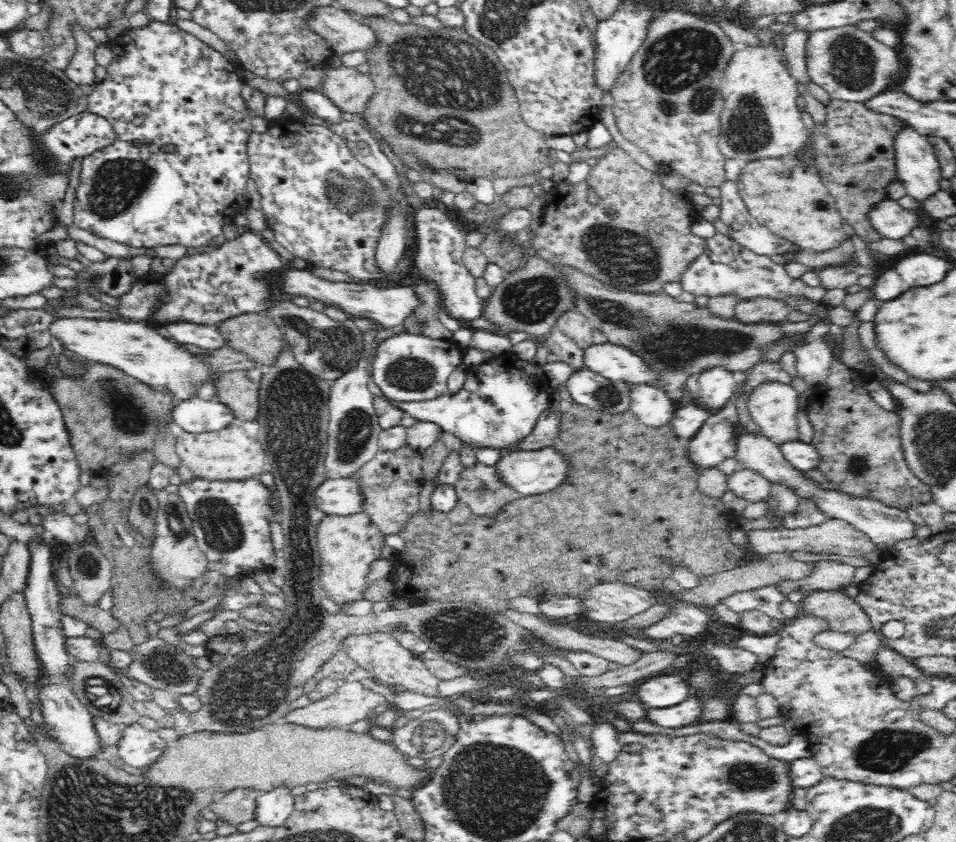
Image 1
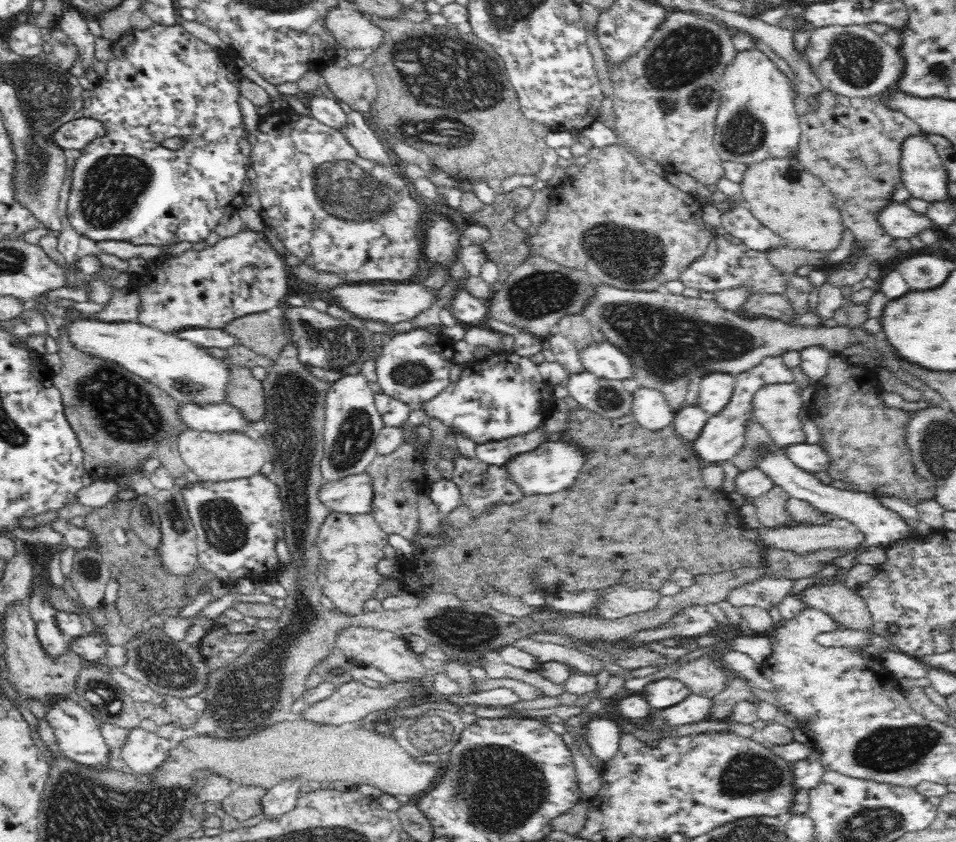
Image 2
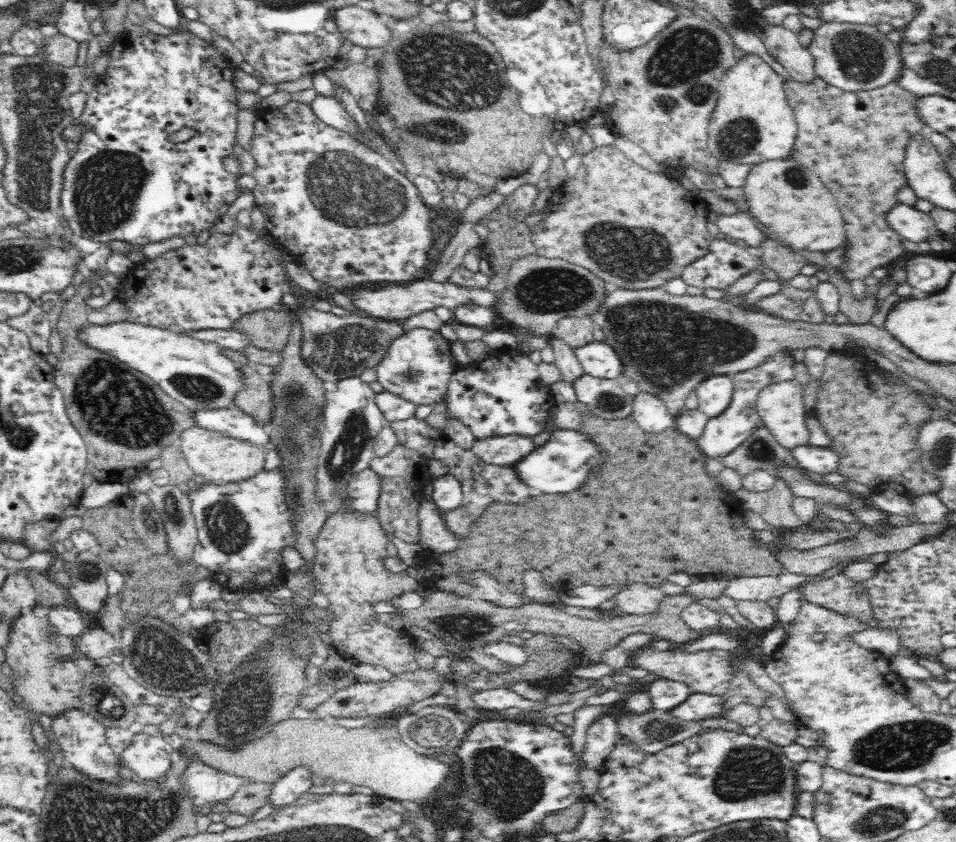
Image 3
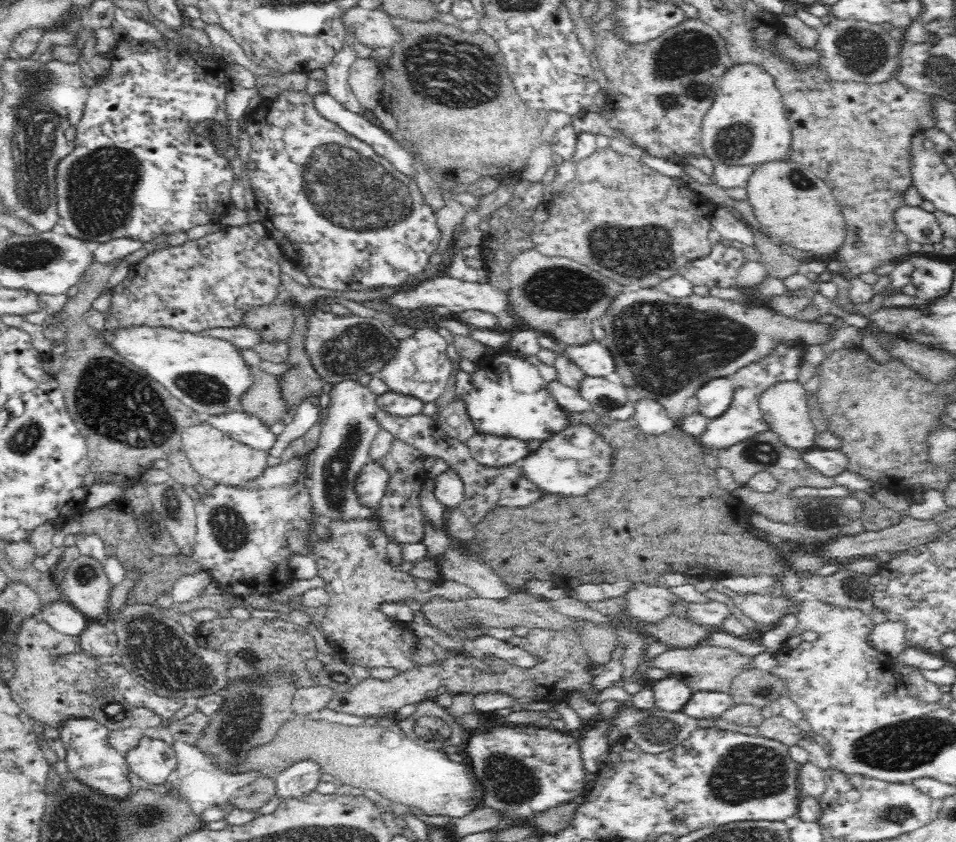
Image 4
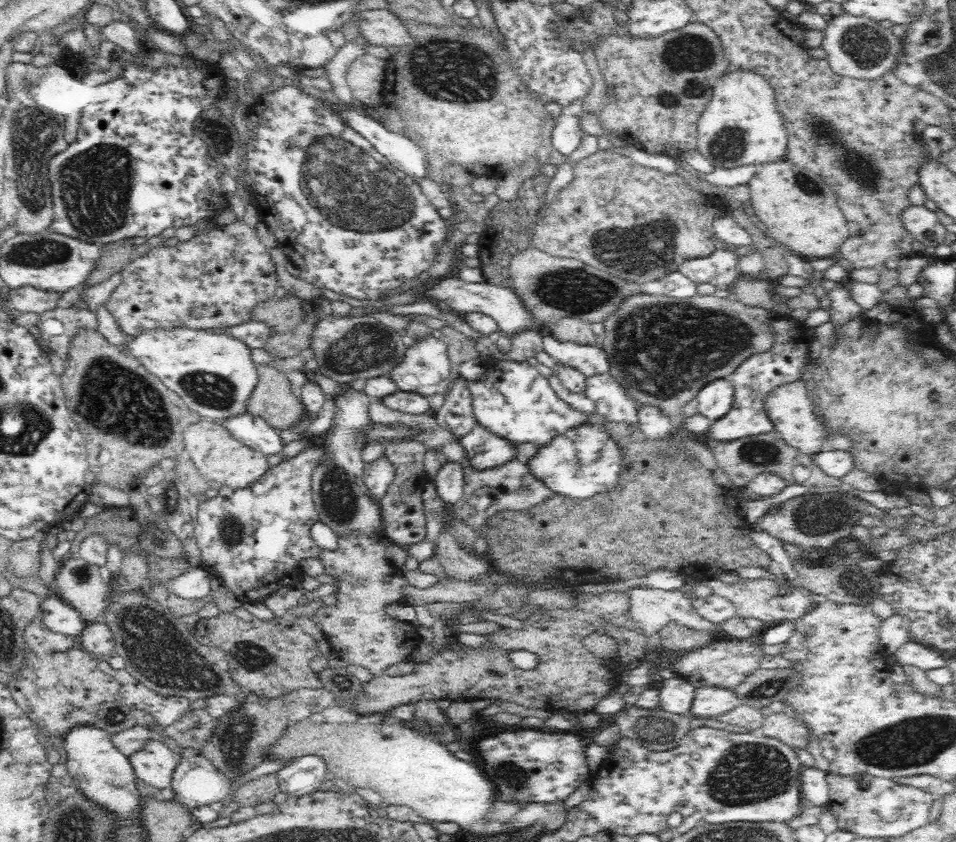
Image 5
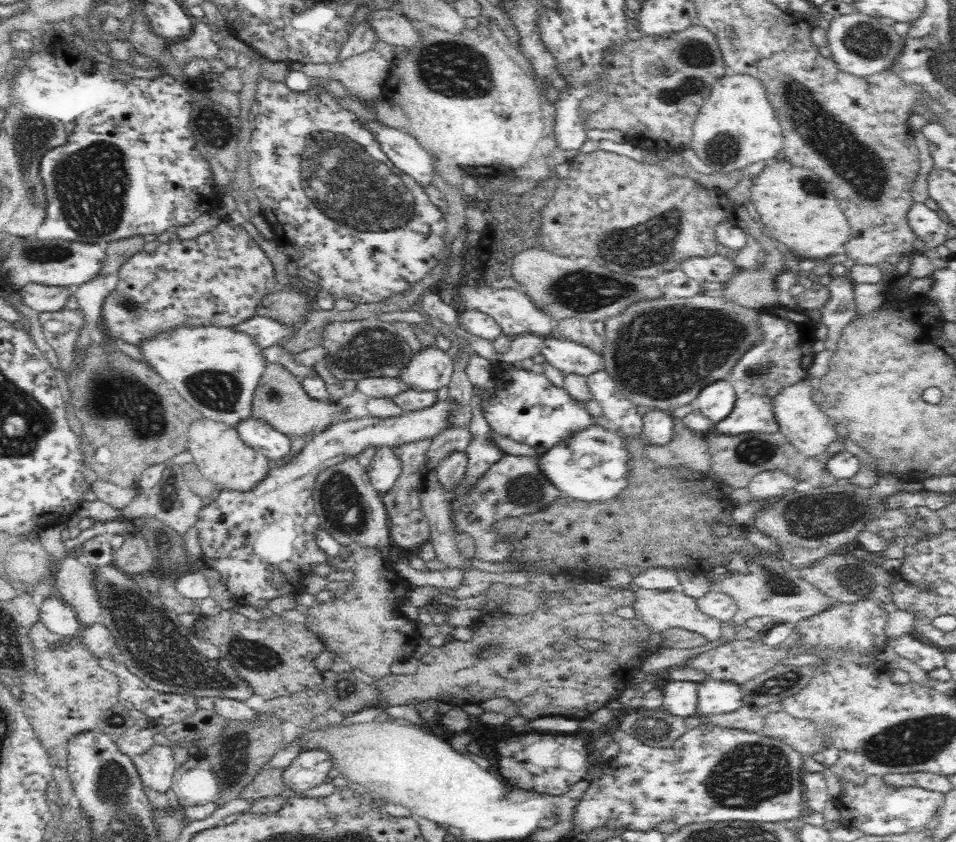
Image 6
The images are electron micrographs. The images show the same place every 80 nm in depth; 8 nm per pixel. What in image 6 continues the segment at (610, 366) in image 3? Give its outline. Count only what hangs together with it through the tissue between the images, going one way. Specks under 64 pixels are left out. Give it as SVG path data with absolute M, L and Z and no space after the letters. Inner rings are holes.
M545 336L539 354L542 354L548 366L554 367L563 374L586 376L604 368L602 354L588 346L564 338L555 339L553 336Z

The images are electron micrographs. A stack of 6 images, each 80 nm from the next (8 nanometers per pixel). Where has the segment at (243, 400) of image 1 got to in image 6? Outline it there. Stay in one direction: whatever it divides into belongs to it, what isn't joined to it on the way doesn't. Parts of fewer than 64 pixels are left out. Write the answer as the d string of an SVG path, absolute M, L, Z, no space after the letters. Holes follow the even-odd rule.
M268 363L260 384L256 387L253 401L252 418L272 426L277 432L297 440L308 434L318 435L341 420L350 417L354 409L349 409L348 402L336 400L317 400L306 393L304 385L296 378L295 368L286 365Z

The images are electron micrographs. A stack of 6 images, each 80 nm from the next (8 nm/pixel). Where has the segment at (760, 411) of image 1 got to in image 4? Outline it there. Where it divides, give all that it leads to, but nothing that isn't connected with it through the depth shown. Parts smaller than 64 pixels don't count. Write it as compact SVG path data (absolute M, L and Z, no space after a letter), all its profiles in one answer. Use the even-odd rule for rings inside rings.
M798 381L780 382L776 387L768 388L767 392L759 399L760 409L765 420L769 423L779 440L786 446L806 451L818 448L817 439L819 433L816 432L814 422L810 418L810 399L807 398L804 388Z

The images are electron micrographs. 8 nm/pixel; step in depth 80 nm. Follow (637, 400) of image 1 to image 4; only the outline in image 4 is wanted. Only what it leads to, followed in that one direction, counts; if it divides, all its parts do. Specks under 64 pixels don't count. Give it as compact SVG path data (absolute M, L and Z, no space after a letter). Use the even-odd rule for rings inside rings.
M641 400L635 403L635 416L633 419L638 427L647 436L654 439L678 428L678 424L668 417L662 405L650 400Z

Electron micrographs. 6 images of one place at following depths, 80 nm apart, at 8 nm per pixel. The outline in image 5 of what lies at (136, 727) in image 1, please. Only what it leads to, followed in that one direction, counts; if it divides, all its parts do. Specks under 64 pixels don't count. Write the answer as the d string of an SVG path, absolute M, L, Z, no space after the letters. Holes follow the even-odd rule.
M152 738L142 750L128 755L137 778L158 790L171 786L178 757L170 750L171 747Z

